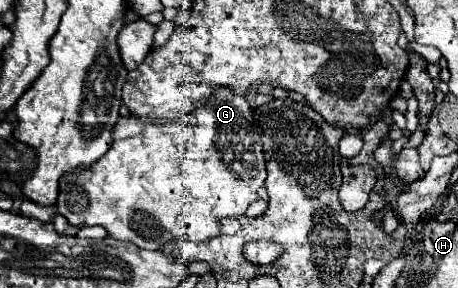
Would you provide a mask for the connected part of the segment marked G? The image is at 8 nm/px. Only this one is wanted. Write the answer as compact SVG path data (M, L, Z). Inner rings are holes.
M215 87L215 95L205 99L205 105L193 107L191 115L185 115L181 119L153 119L145 121L137 115L121 115L119 121L113 127L113 145L111 149L97 159L91 167L81 167L79 173L67 173L59 181L59 199L57 199L57 211L71 223L71 225L103 225L111 237L121 239L121 241L131 241L143 249L159 249L163 243L171 239L189 239L189 241L205 241L213 235L219 233L219 219L221 217L237 217L247 211L247 207L257 201L257 189L263 187L267 179L267 169L265 169L265 159L263 159L263 143L261 137L255 133L255 123L253 123L253 109L247 101L245 95L239 95L233 87Z

